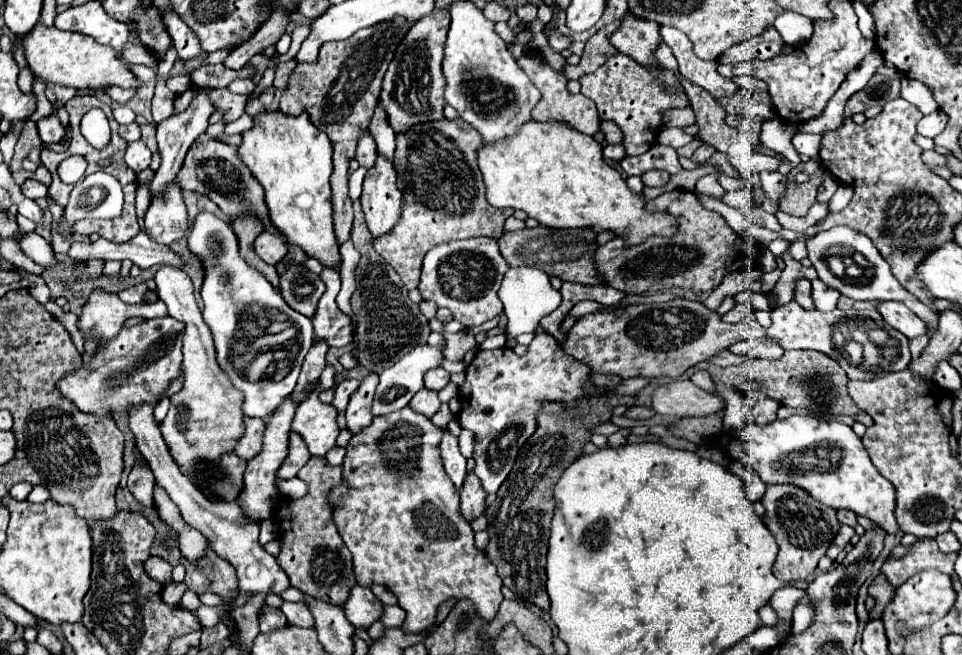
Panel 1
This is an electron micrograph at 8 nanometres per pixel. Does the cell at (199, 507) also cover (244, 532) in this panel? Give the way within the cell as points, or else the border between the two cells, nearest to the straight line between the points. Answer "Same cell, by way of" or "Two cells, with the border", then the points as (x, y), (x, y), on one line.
Same cell, by way of (219, 526)

